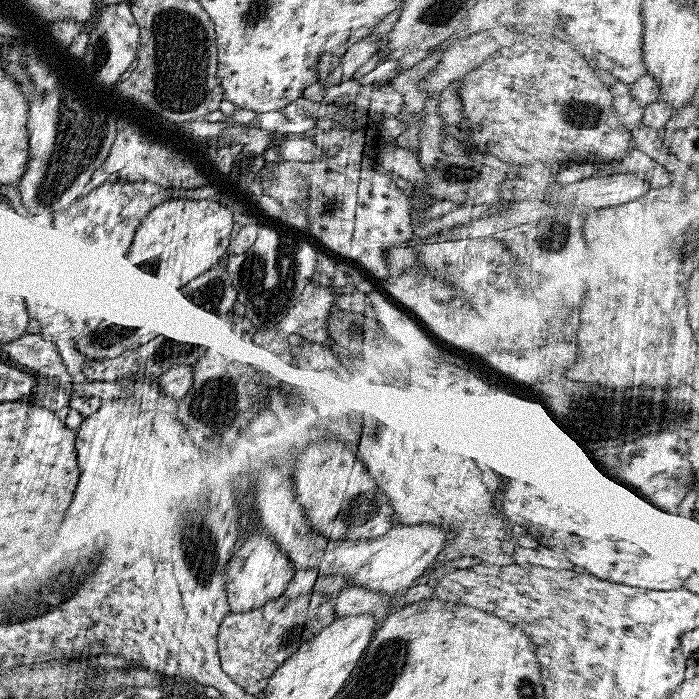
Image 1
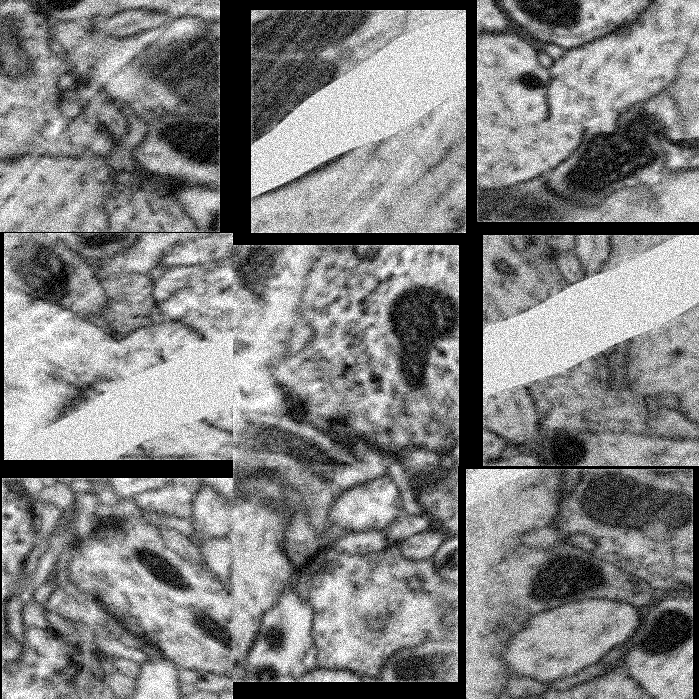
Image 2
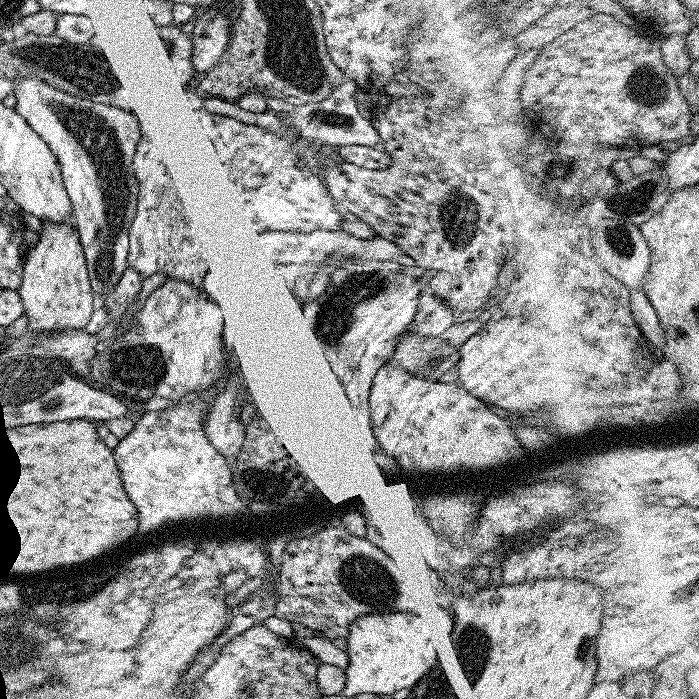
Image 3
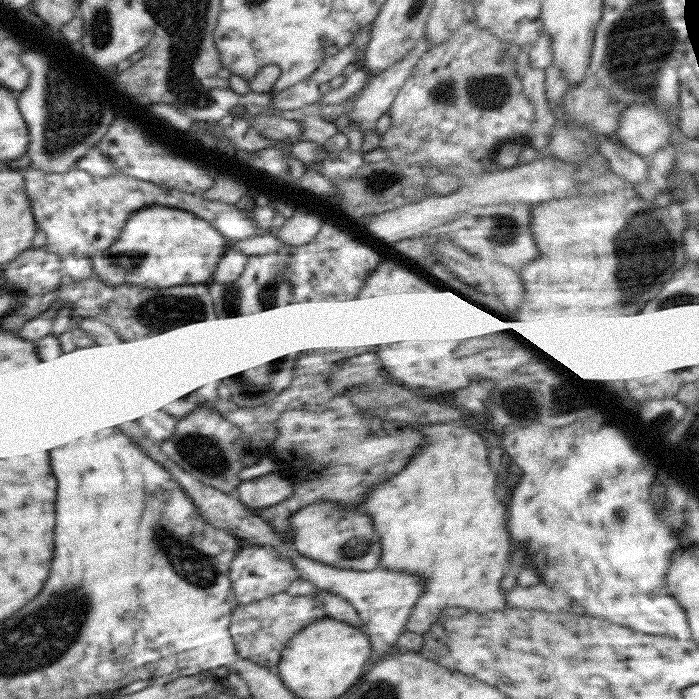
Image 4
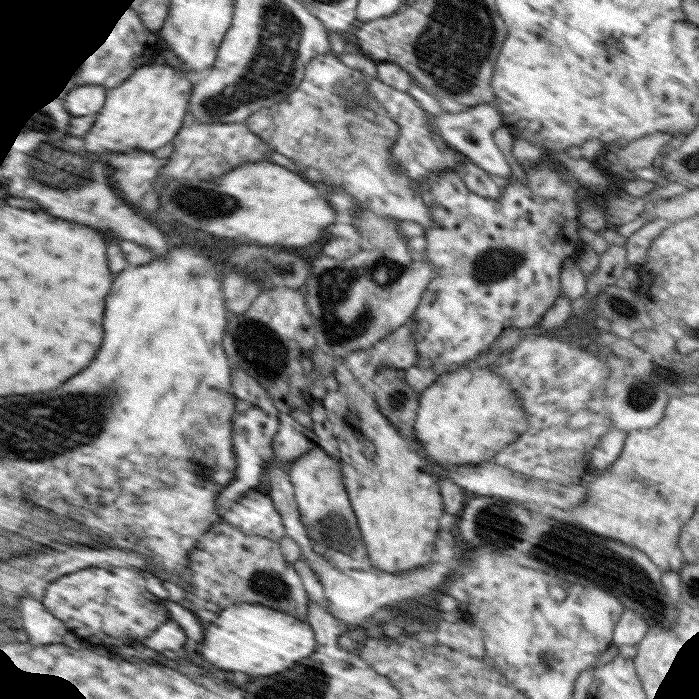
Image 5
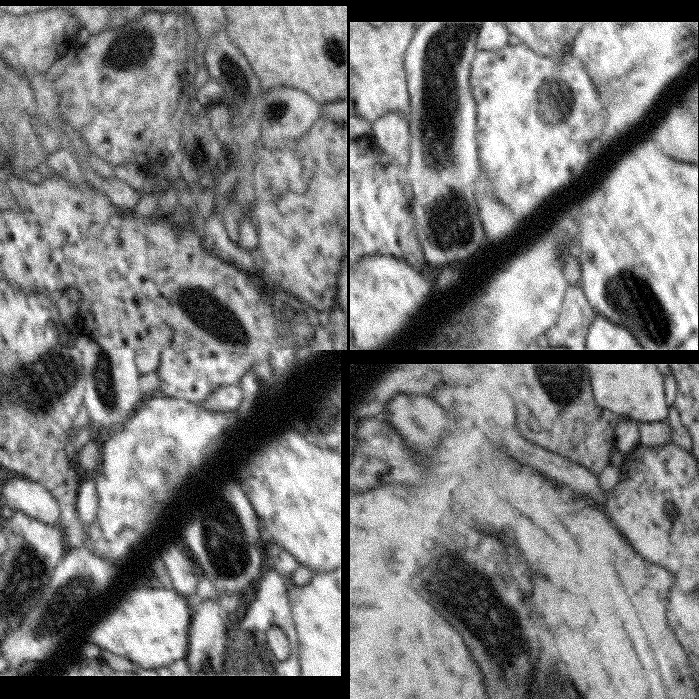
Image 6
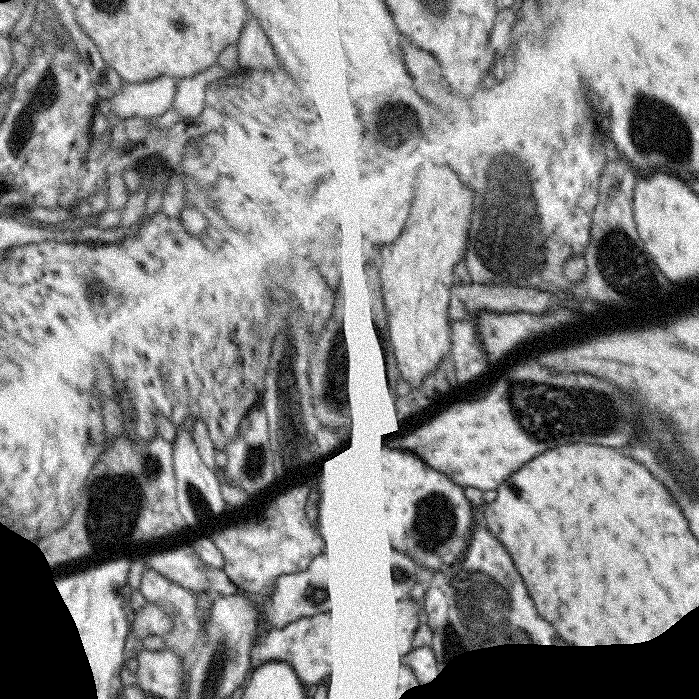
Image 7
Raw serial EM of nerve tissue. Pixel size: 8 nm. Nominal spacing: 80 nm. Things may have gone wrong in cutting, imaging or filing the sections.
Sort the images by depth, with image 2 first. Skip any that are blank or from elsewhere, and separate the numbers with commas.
2, 7, 6, 3, 5, 1, 4

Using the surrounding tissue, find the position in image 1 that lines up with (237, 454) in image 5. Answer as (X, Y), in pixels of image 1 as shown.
(229, 501)

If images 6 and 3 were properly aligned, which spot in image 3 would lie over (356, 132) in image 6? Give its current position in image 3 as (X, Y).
(657, 338)

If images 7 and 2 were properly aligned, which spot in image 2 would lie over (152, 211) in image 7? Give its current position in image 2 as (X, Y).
(22, 642)

